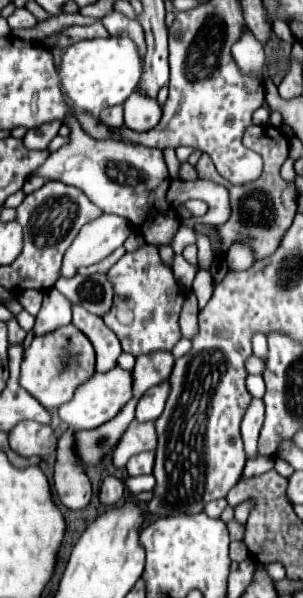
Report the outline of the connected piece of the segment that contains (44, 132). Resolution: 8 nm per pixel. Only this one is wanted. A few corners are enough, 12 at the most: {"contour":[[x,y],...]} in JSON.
{"contour":[[51,121],[29,129],[27,147],[47,149],[57,135],[61,121]]}

